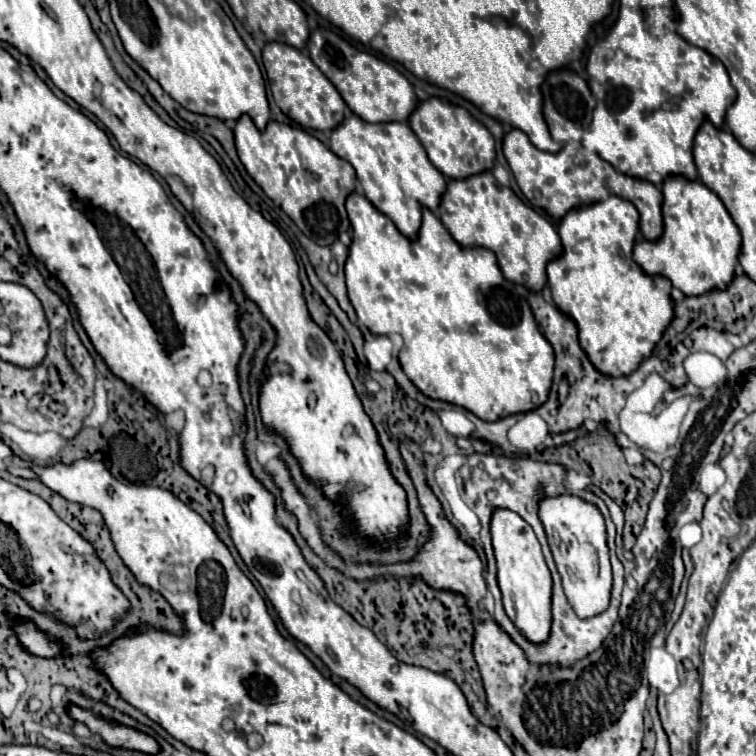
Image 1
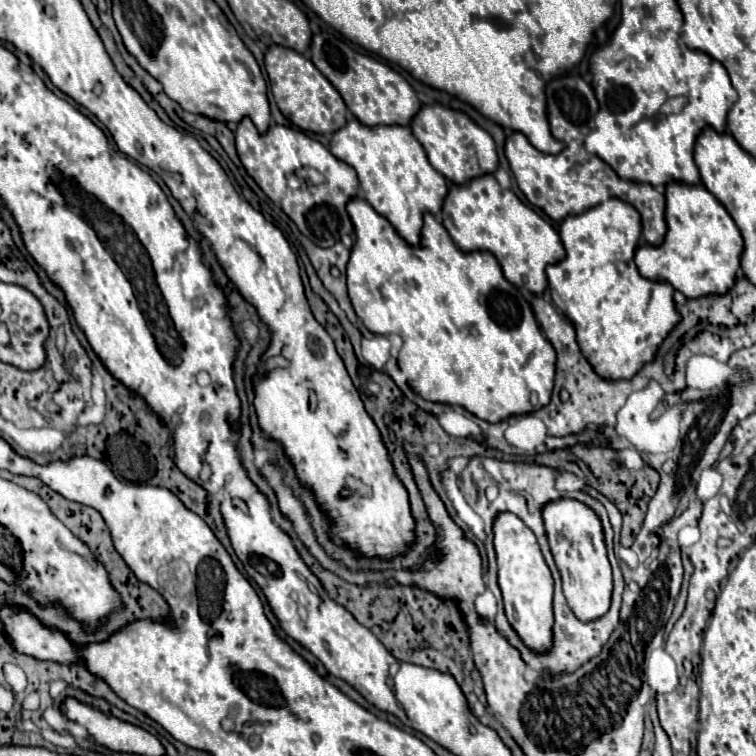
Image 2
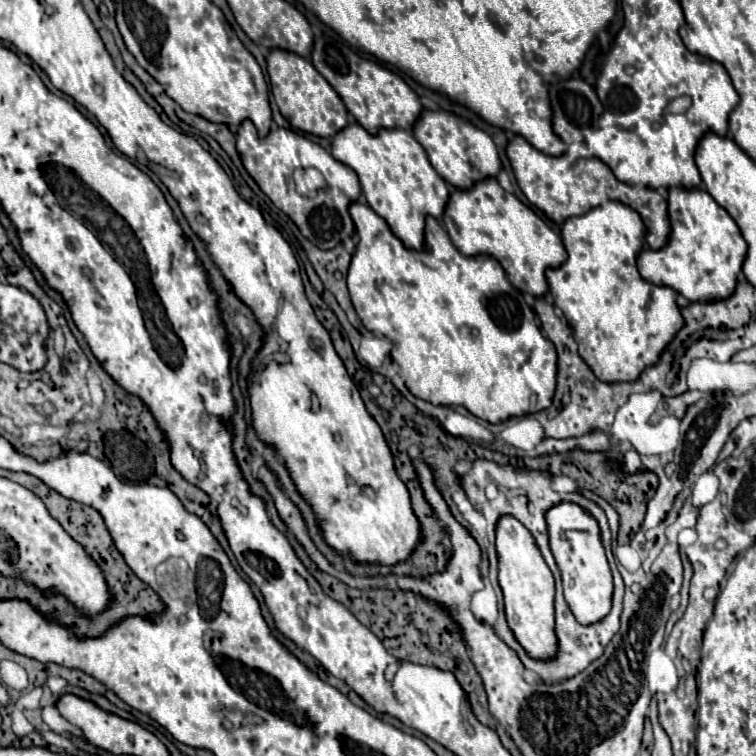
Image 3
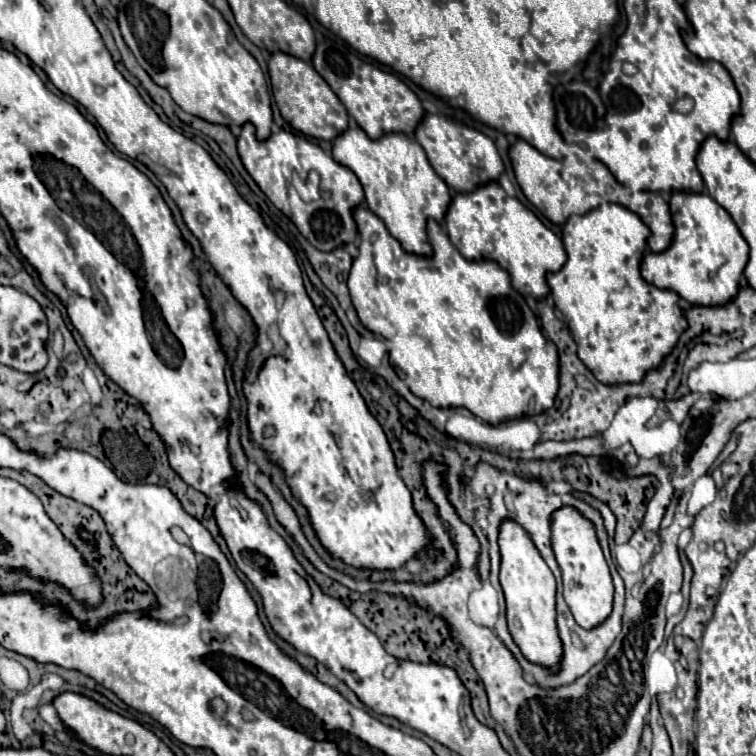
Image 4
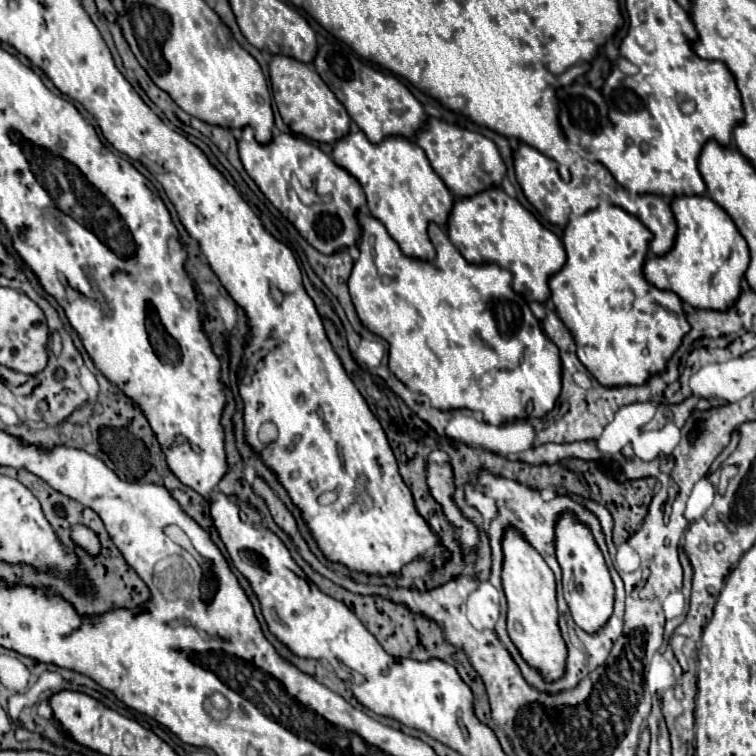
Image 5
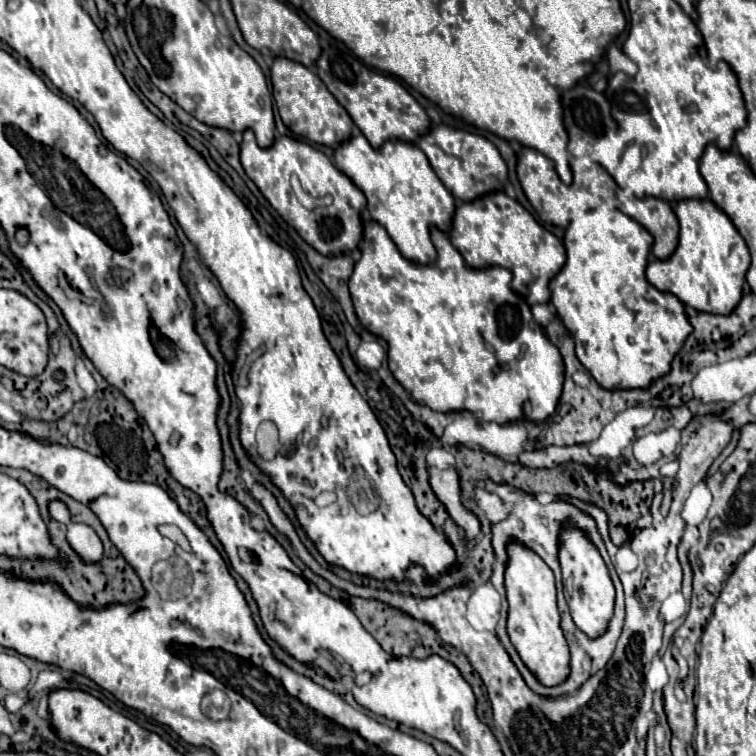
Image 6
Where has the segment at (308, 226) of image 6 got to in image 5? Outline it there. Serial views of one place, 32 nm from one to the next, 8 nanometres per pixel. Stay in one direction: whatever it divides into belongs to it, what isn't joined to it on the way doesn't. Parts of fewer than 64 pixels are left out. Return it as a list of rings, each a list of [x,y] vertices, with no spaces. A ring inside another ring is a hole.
[[[244,126],[242,138],[238,142],[240,160],[248,172],[248,176],[258,184],[262,194],[296,226],[296,230],[318,250],[324,254],[332,254],[340,248],[352,246],[356,238],[360,236],[356,212],[366,204],[362,186],[358,180],[338,166],[328,154],[324,154],[318,146],[312,142],[294,136],[294,134],[276,134],[268,144],[260,144],[254,138],[252,126]],[[296,174],[302,182],[302,186],[312,184],[312,176],[318,178],[316,192],[318,194],[332,194],[330,202],[314,202],[314,210],[300,202],[298,194],[290,186],[290,176]]]

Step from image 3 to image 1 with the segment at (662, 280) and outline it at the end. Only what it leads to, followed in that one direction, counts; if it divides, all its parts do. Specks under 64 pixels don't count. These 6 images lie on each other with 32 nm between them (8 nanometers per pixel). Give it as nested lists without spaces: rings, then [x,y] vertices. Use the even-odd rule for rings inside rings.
[[[668,176],[662,182],[662,220],[664,232],[658,240],[638,240],[634,244],[634,260],[646,274],[666,276],[686,296],[698,296],[714,288],[724,288],[734,278],[734,266],[740,252],[740,232],[724,208],[722,200],[700,180],[688,180],[684,176]]]

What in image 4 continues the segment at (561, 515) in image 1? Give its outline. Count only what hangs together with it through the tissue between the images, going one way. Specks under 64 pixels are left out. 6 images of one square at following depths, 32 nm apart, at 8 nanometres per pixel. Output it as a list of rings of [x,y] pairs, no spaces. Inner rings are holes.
[[[562,506],[556,512],[552,512],[550,530],[552,530],[552,550],[564,580],[564,600],[582,628],[594,628],[596,624],[604,622],[612,612],[612,594],[614,594],[610,568],[600,548],[596,528],[574,506]]]

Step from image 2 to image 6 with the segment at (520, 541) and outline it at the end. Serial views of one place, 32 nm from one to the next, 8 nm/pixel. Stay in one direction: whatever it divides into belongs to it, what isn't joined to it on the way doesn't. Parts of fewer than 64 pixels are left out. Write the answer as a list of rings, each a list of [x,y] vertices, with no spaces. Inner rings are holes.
[[[510,540],[506,544],[506,570],[504,570],[504,586],[508,596],[508,636],[518,650],[522,662],[536,674],[536,678],[546,684],[554,686],[566,680],[568,676],[568,644],[560,628],[560,614],[556,608],[556,586],[554,574],[544,564],[536,552],[528,546],[520,544],[518,540]]]

